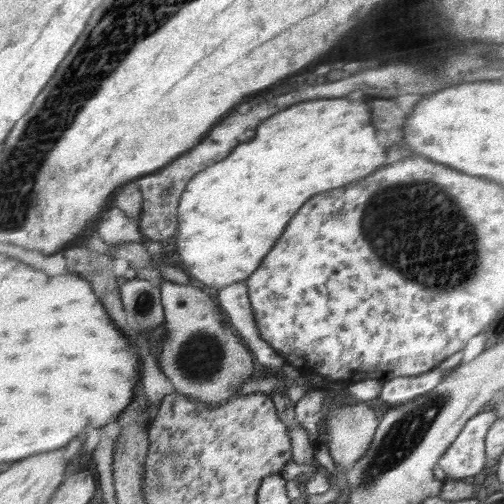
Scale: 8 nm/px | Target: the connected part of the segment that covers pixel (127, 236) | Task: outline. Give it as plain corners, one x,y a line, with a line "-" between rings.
114,207
100,218
96,232
100,240
109,246
117,246
123,242
140,243
143,240
143,234
139,231
139,221
128,218
122,210

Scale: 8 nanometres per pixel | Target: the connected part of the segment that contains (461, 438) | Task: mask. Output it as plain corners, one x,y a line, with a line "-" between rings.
494,409
481,410
467,422
439,463
450,480
466,480
484,468
484,438
497,419

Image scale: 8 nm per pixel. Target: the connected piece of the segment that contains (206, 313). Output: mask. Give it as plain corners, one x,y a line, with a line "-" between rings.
167,279
162,281
159,287
166,334
160,340
158,364
166,378
174,385
175,392
182,394
188,400
202,402
207,406
217,406
236,397
238,388
253,376
255,359
250,351
241,343
240,337
228,328
228,321
207,293
200,292
194,286
180,286

